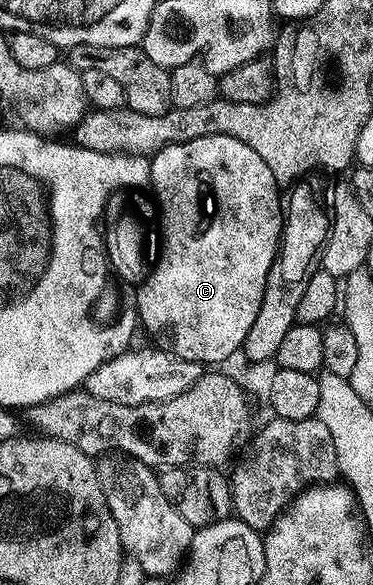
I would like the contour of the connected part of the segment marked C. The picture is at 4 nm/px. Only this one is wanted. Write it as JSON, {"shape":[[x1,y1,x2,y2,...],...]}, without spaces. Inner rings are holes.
{"shape":[[207,136,194,138,190,142,171,144,166,146,155,156,151,157,152,179,150,188,156,191,154,203,158,209,158,221,164,231,164,249,160,252,160,261,155,261,154,267,149,271,144,283,135,289,136,312,140,315,140,324,157,340,161,349,167,350,173,356,198,362,205,366,220,366,223,360,228,360,232,355,239,353,244,346,246,334,250,334,250,326,254,326,254,318,258,318,258,310,262,306,262,294,266,290,268,275,274,270,278,259,284,216,282,215,281,189,278,187,274,174,270,174,270,166,246,146,246,142,238,142,238,138,229,136]]}

